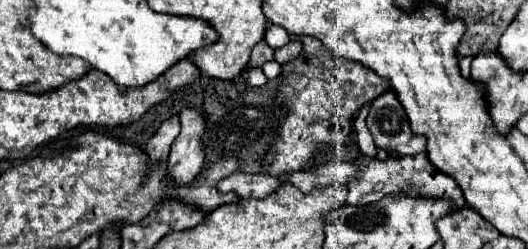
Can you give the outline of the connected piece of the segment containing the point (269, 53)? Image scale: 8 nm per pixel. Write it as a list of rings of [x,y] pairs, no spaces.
[[[260,40],[252,50],[252,56],[250,56],[250,62],[246,66],[246,72],[250,68],[260,68],[264,62],[270,62],[270,60],[274,60],[274,48],[270,48],[264,40]]]

